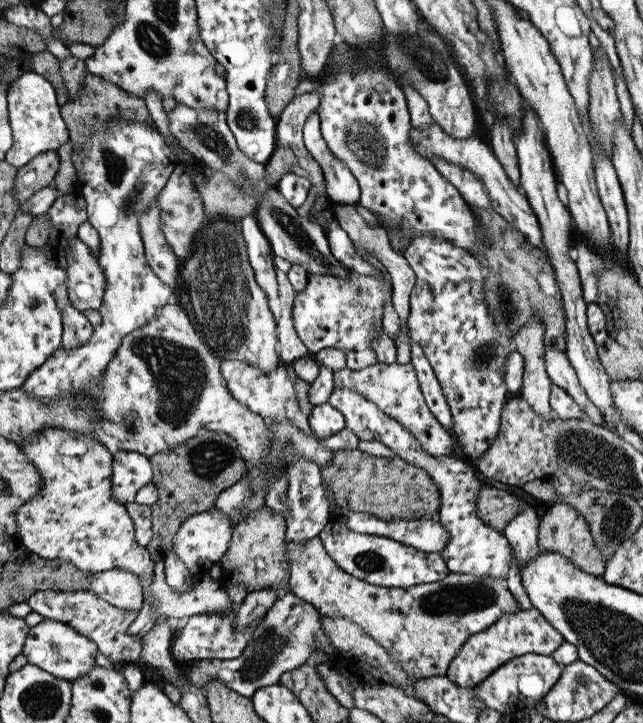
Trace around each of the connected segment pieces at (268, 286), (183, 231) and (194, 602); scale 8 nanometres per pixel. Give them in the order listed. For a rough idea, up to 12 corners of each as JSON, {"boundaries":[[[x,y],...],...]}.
{"boundaries":[[[255,216],[241,218],[241,234],[255,282],[279,320],[273,248]],[[177,164],[157,196],[161,230],[181,258],[205,204]],[[155,562],[151,592],[127,628],[145,632],[157,614],[169,618],[229,612],[221,580],[199,578],[187,594],[177,594]]]}

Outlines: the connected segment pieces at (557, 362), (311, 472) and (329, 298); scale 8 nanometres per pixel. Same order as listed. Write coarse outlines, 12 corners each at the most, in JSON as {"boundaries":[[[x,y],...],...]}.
{"boundaries":[[[545,348],[545,372],[553,384],[565,388],[593,426],[603,416],[589,402],[565,352]],[[289,462],[287,542],[305,544],[333,520],[321,466]],[[309,276],[293,328],[309,354],[341,348],[377,364],[371,342],[391,280]]]}

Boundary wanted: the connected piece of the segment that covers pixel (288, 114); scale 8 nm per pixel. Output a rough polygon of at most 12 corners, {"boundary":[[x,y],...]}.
{"boundary":[[317,92],[295,96],[277,120],[277,146],[311,158],[303,126],[319,114]]}

